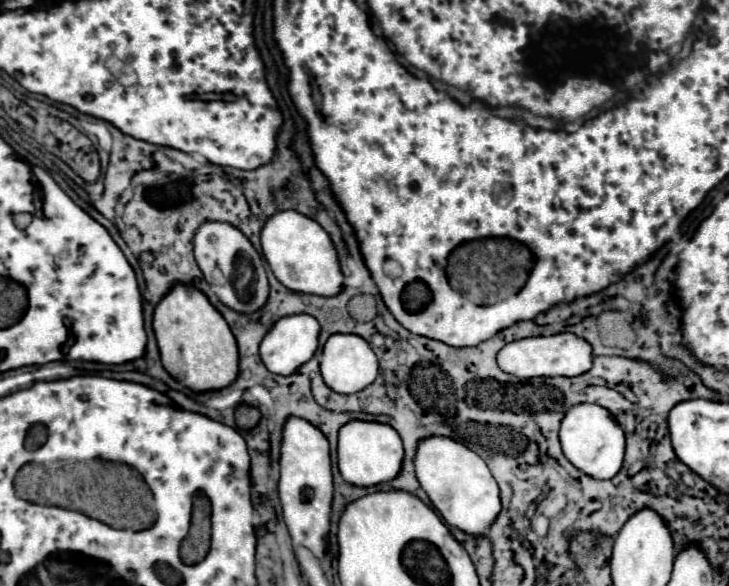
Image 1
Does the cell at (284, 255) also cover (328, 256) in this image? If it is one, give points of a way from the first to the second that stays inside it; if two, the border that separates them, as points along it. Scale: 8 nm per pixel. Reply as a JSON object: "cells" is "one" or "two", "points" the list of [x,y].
{"cells":"one","points":[[306,259]]}

